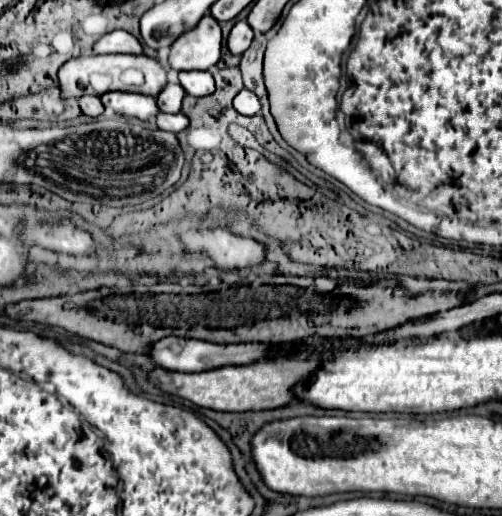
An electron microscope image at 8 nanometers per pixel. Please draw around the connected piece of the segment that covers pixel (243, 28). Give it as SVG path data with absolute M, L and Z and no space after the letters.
M237 21L229 33L229 51L233 55L243 55L243 51L247 51L247 47L253 41L253 29L249 27L247 21Z

